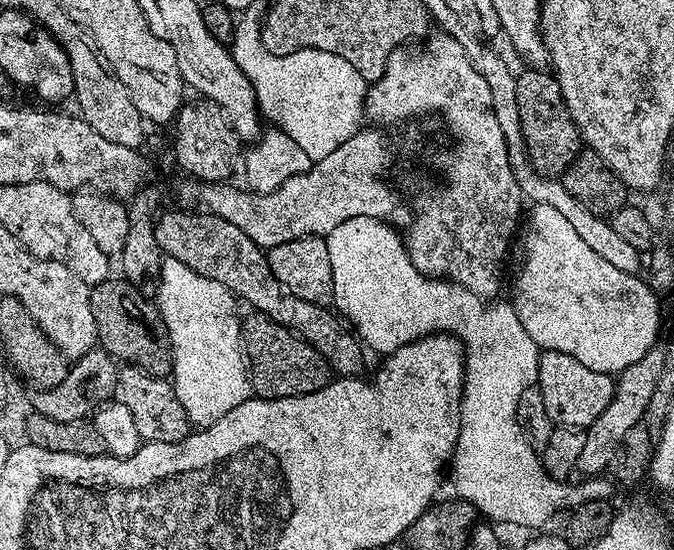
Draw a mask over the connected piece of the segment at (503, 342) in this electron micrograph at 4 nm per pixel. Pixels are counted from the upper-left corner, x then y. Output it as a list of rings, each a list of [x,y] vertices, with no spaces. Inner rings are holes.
[[[359,216],[358,218],[350,218],[346,222],[342,222],[326,237],[328,249],[330,250],[330,270],[334,270],[334,294],[332,295],[332,304],[334,305],[335,311],[339,313],[341,317],[344,317],[346,320],[348,318],[352,322],[353,325],[351,324],[351,327],[354,329],[355,335],[359,337],[369,349],[372,347],[374,351],[384,352],[383,354],[391,354],[402,346],[413,344],[415,340],[421,340],[423,336],[430,336],[433,334],[451,334],[459,339],[465,354],[464,384],[463,398],[460,401],[459,438],[453,452],[452,462],[453,465],[456,464],[460,468],[468,466],[468,470],[456,470],[452,474],[454,488],[458,492],[457,497],[473,504],[481,515],[482,513],[486,515],[483,517],[486,517],[495,523],[504,522],[520,528],[540,528],[546,525],[551,520],[552,516],[562,509],[566,509],[566,512],[568,512],[578,509],[588,502],[602,500],[611,501],[614,498],[613,495],[616,492],[616,487],[618,487],[617,483],[611,477],[585,477],[577,480],[578,482],[574,482],[575,480],[555,479],[547,473],[542,465],[537,449],[535,449],[532,443],[526,438],[525,432],[518,422],[517,410],[521,402],[522,394],[526,392],[526,388],[537,385],[538,362],[540,361],[542,349],[534,342],[534,338],[530,338],[530,333],[522,326],[522,321],[518,318],[518,314],[514,310],[514,306],[511,302],[504,298],[498,298],[492,303],[489,303],[492,305],[487,308],[487,306],[484,305],[487,304],[485,297],[478,296],[470,290],[466,290],[462,285],[453,284],[451,280],[437,278],[435,276],[423,276],[418,270],[418,266],[414,266],[414,262],[410,262],[408,248],[404,245],[401,233],[398,234],[396,232],[399,231],[397,231],[393,225],[383,220]]]

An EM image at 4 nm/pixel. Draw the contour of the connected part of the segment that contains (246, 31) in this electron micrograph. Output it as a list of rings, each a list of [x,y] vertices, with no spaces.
[[[253,2],[243,9],[230,51],[252,83],[263,119],[294,138],[313,162],[326,158],[326,154],[334,154],[342,142],[350,142],[352,135],[360,131],[365,119],[366,82],[362,74],[358,74],[346,58],[329,52],[305,50],[291,52],[289,56],[270,54],[260,37],[261,27],[262,8],[260,12],[259,3]]]

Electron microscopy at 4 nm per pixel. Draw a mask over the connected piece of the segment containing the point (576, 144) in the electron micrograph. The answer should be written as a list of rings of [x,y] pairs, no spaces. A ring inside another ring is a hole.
[[[532,66],[516,77],[518,90],[518,118],[522,122],[522,138],[528,151],[528,161],[538,174],[549,178],[563,177],[564,171],[582,151],[580,131],[570,118],[570,110],[562,98],[555,75],[551,71]]]

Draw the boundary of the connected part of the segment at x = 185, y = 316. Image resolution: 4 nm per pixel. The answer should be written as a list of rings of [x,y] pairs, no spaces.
[[[168,258],[160,268],[158,291],[158,307],[160,317],[168,328],[172,338],[172,370],[170,383],[176,389],[178,402],[182,402],[182,410],[186,410],[189,425],[197,429],[209,428],[218,418],[230,414],[234,406],[250,399],[252,381],[242,347],[242,316],[236,313],[237,297],[232,295],[222,282],[214,282],[210,278],[202,278],[190,266]]]

